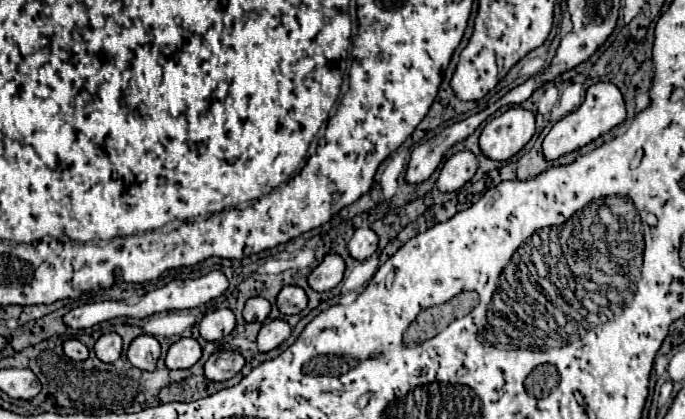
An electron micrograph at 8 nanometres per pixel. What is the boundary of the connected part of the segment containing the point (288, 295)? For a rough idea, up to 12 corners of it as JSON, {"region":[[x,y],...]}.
{"region":[[300,287],[280,291],[276,305],[282,315],[298,315],[308,297]]}

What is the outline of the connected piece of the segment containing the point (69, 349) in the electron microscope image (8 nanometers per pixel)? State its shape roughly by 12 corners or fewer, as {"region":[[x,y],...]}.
{"region":[[78,339],[64,343],[64,353],[72,361],[86,361],[88,349]]}

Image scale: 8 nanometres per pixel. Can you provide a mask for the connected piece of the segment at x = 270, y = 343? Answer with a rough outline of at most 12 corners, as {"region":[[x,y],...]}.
{"region":[[286,321],[264,323],[258,351],[280,347],[290,337],[292,327]]}

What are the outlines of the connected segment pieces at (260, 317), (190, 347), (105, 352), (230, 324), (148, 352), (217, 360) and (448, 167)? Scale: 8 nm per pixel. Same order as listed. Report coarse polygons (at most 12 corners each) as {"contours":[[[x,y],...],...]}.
{"contours":[[[264,297],[246,301],[246,323],[266,321],[270,315],[270,303]],[[192,337],[168,349],[166,367],[190,369],[202,349]],[[116,333],[102,335],[94,353],[104,363],[122,355],[122,339]],[[230,309],[206,313],[200,335],[210,343],[230,335]],[[140,335],[126,357],[142,371],[154,371],[160,357],[156,337]],[[230,349],[216,351],[204,365],[210,381],[228,381],[244,367]],[[470,151],[452,155],[438,177],[438,191],[458,191],[478,169]]]}

